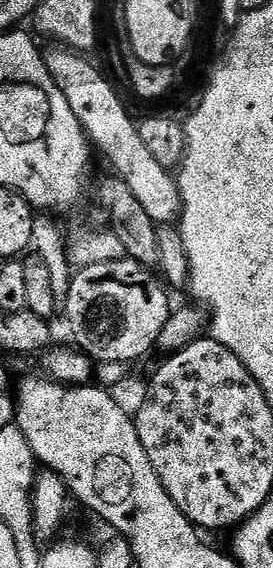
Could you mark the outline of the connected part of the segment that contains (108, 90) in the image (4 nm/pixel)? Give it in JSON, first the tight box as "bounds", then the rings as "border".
{"bounds":[46,48,182,224],"border":[[[52,48],[56,50],[47,51],[46,61],[48,71],[52,79],[58,84],[58,88],[62,92],[62,96],[66,96],[66,104],[70,104],[70,112],[74,112],[74,116],[78,120],[78,124],[82,124],[88,141],[97,151],[104,153],[104,158],[113,166],[115,177],[120,178],[126,184],[126,188],[130,188],[130,192],[138,200],[138,204],[142,204],[146,216],[150,216],[150,220],[154,220],[157,224],[172,224],[179,219],[182,213],[180,205],[180,186],[174,177],[173,171],[167,170],[162,164],[158,164],[158,160],[154,160],[154,156],[150,153],[150,148],[146,148],[146,144],[142,141],[140,128],[137,119],[132,119],[128,115],[128,110],[124,107],[122,99],[116,95],[116,90],[110,83],[104,79],[104,74],[92,62],[87,62],[83,53],[67,48]]]}

